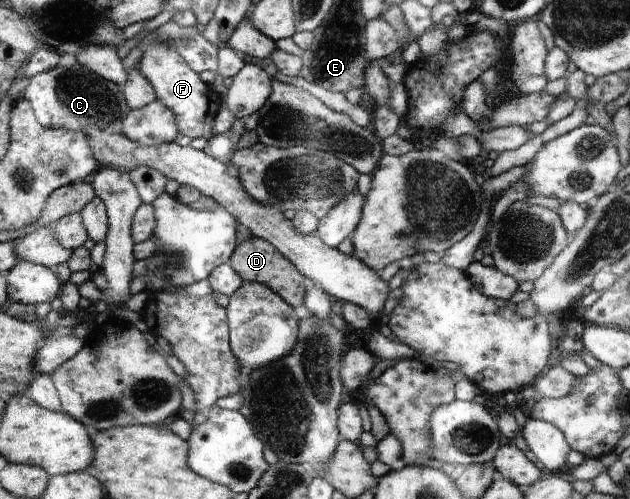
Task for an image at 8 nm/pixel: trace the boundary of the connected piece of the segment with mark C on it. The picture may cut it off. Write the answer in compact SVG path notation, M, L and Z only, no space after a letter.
M79 61L68 69L68 67L58 67L50 73L42 73L34 79L34 83L28 89L28 101L32 101L34 110L36 111L39 121L48 128L65 128L78 129L80 132L85 132L91 139L92 148L95 151L97 161L102 168L115 168L126 172L134 172L136 169L144 166L152 167L164 173L169 179L175 180L181 186L193 186L200 189L200 192L208 198L214 199L224 210L227 210L238 223L244 225L251 236L263 238L271 243L276 250L282 253L283 257L288 258L305 277L312 279L314 284L320 286L326 294L334 301L349 302L359 307L362 307L372 318L384 309L384 303L390 295L390 287L384 283L377 271L372 267L360 262L358 258L348 256L341 253L338 248L332 248L325 245L315 235L298 234L291 221L286 219L282 211L277 211L259 202L256 202L246 190L243 189L242 183L238 177L228 175L228 165L218 162L215 158L209 157L204 151L198 151L194 147L182 147L177 142L166 143L160 146L144 146L139 142L133 141L127 137L125 133L125 125L127 118L130 116L131 106L129 105L127 94L124 87L118 85L114 81L109 81L101 77L98 73L91 71L87 66L84 66Z

